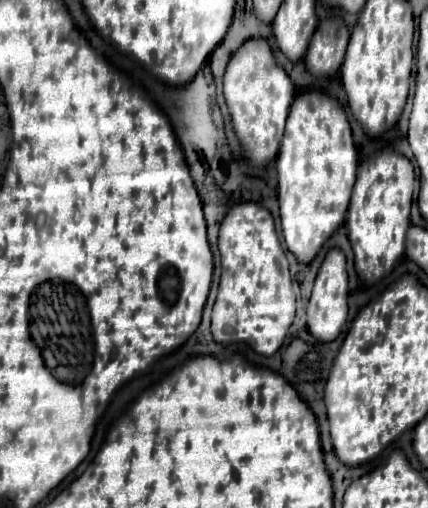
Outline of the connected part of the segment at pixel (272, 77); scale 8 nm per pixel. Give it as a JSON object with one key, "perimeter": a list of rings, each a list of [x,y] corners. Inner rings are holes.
{"perimeter":[[[248,38],[230,56],[224,76],[224,98],[232,116],[234,132],[244,148],[244,156],[254,166],[266,166],[276,156],[294,94],[296,88],[290,76],[276,64],[268,40]]]}

